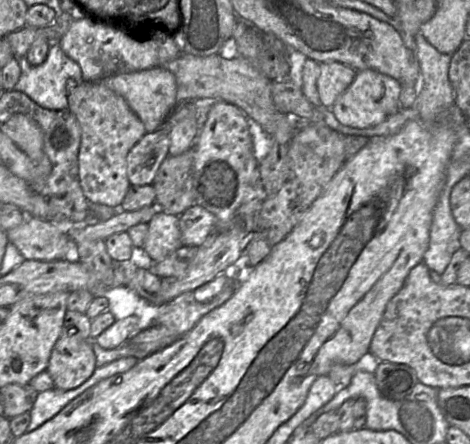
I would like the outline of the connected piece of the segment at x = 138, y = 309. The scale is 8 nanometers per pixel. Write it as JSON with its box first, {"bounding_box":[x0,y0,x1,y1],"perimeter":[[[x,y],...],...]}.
{"bounding_box":[103,287,159,331],"perimeter":[[[129,287],[110,288],[103,296],[109,301],[108,310],[113,314],[115,321],[131,315],[139,317],[137,331],[152,326],[158,317],[159,305],[149,303]]]}

